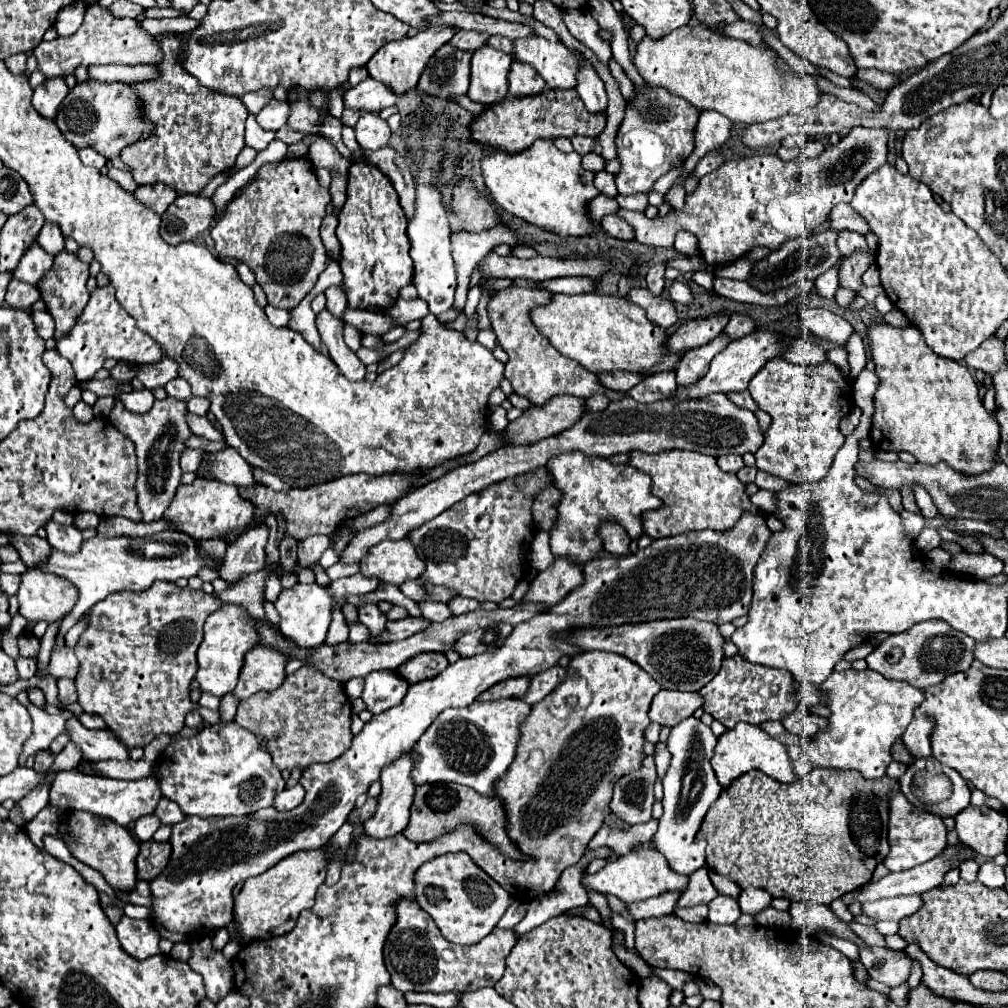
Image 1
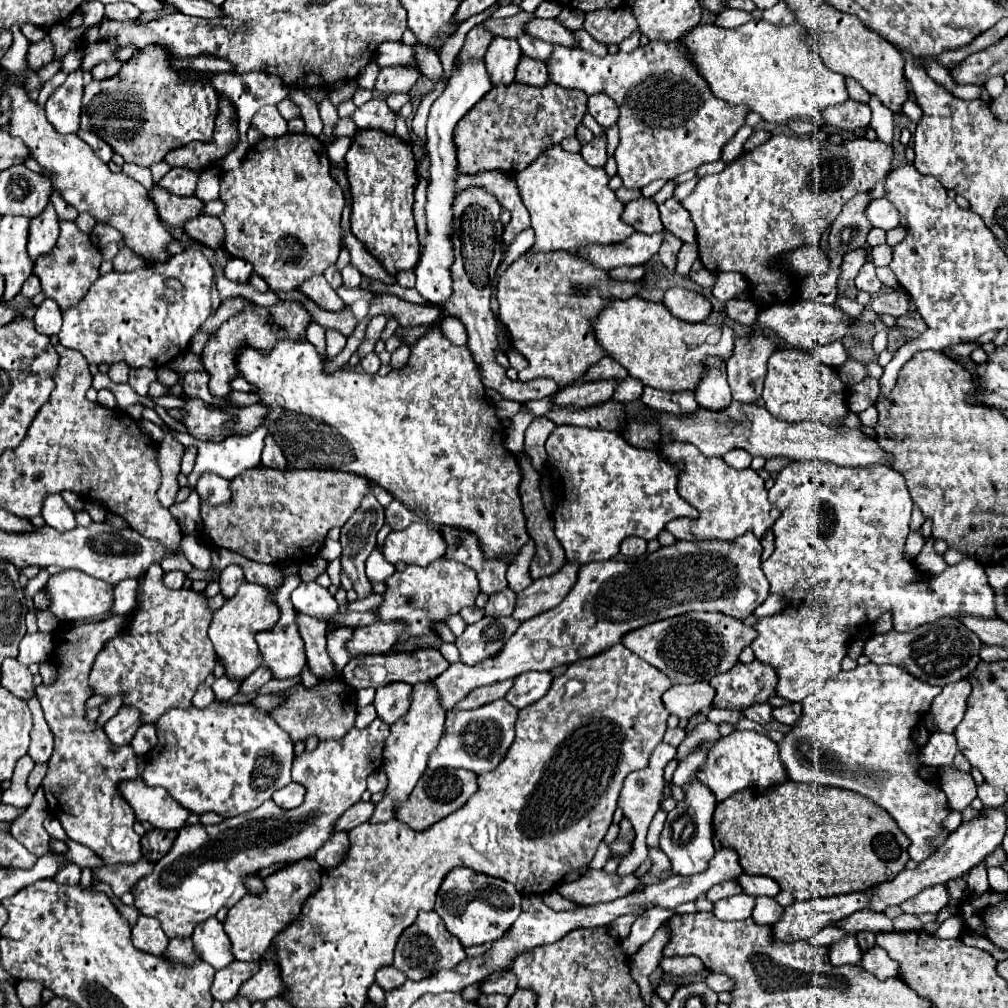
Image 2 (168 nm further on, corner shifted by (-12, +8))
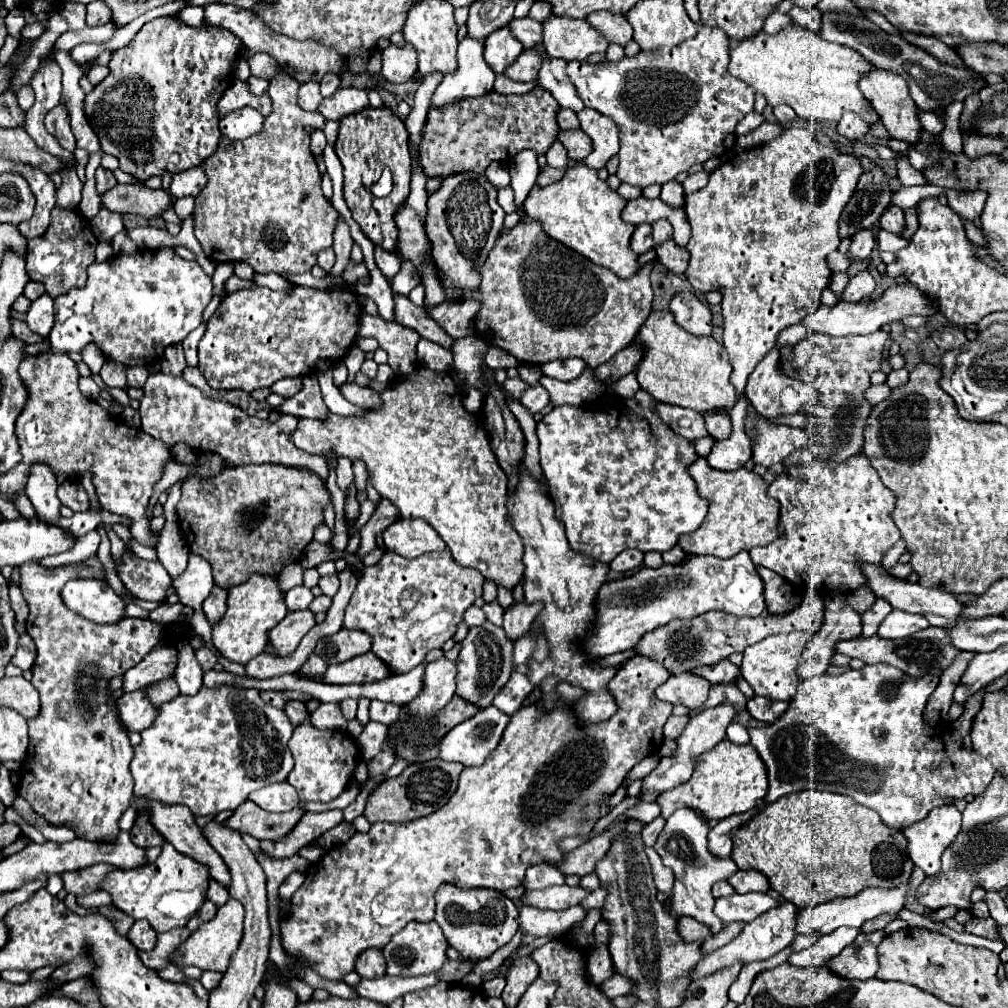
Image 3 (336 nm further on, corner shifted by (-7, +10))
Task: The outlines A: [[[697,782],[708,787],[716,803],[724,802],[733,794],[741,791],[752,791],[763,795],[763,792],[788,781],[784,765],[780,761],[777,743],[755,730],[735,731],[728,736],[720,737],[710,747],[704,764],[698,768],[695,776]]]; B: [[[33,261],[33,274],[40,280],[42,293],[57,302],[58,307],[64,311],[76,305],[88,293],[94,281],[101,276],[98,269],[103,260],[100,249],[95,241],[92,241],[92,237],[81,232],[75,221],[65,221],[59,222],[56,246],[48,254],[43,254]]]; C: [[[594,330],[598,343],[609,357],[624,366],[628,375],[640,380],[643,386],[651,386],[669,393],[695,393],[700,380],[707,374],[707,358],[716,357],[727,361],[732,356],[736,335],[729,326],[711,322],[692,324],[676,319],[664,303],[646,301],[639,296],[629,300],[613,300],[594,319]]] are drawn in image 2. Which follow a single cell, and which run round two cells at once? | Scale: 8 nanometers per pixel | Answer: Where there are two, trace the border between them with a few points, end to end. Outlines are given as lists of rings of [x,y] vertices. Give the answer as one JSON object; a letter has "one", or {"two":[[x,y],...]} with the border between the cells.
{"A":"one","B":"one","C":"one"}

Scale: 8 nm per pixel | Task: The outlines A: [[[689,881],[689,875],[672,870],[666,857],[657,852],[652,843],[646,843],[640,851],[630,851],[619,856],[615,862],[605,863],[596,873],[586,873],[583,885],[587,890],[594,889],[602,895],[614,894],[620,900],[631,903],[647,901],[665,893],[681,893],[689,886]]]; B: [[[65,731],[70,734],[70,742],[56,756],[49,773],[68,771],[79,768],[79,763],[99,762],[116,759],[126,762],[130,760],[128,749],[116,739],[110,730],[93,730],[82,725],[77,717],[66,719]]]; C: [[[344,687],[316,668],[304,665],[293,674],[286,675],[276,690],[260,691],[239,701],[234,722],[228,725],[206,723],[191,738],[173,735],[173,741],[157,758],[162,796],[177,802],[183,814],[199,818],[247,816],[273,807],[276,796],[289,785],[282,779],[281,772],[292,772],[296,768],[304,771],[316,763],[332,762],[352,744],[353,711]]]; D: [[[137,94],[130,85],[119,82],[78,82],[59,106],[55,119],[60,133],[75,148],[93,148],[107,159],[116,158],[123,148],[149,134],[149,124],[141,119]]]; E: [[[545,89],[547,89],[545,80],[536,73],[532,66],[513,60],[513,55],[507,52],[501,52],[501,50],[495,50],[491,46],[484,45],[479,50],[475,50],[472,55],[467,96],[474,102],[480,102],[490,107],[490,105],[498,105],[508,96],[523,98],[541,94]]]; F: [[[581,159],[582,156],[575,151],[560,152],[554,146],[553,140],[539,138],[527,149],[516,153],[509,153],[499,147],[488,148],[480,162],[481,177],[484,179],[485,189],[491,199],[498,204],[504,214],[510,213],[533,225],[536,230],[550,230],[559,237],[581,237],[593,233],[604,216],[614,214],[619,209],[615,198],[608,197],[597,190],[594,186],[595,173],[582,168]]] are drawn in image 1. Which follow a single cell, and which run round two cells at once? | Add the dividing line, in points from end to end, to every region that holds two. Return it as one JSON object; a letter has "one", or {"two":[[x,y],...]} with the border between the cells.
{"A":"one","B":{"two":[[69,743],[72,742],[80,750],[83,760]]},"C":{"two":[[235,721],[260,739],[260,745],[269,754],[275,767],[280,772]]},"D":"one","E":{"two":[[513,60],[509,65],[507,73],[508,95]]},"F":{"two":[[600,193],[586,205],[586,214],[597,224]]}}

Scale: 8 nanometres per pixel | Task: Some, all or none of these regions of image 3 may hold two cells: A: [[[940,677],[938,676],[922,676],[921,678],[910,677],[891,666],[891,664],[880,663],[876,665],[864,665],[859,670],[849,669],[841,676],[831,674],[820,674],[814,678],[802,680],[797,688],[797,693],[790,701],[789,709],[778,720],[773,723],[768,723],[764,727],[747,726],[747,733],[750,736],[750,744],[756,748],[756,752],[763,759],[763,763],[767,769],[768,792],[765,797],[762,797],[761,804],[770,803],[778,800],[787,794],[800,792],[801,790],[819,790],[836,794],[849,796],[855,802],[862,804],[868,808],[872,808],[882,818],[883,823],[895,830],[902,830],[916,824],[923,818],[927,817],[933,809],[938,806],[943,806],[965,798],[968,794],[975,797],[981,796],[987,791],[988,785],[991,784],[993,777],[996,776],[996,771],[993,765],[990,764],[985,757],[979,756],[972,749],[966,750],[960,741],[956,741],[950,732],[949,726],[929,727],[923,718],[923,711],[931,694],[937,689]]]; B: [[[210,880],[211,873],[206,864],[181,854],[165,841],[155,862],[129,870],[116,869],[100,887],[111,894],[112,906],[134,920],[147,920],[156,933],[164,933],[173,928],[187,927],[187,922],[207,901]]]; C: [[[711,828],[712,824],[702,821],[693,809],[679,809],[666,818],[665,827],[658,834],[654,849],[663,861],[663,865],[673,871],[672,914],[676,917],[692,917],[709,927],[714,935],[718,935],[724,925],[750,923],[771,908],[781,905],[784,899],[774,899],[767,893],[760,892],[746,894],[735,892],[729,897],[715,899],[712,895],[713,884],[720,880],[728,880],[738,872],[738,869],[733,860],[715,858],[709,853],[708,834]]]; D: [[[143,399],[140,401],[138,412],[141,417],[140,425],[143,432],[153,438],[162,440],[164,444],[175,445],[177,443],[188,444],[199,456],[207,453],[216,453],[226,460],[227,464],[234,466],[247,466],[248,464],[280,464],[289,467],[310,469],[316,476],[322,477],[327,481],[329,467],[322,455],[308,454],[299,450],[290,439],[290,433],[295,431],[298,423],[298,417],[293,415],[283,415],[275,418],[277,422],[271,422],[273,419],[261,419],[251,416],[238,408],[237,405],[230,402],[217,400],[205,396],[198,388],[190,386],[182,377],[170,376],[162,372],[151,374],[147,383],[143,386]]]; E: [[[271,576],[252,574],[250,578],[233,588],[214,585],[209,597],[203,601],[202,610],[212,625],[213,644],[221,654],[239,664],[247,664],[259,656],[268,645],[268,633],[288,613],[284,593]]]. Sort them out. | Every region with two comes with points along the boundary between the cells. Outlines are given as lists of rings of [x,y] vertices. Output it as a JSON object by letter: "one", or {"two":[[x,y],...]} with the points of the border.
{"A":"one","B":"one","C":{"two":[[716,899],[713,903],[712,911],[724,924]]},"D":"one","E":{"two":[[228,589],[226,608],[221,617],[212,625]]}}

